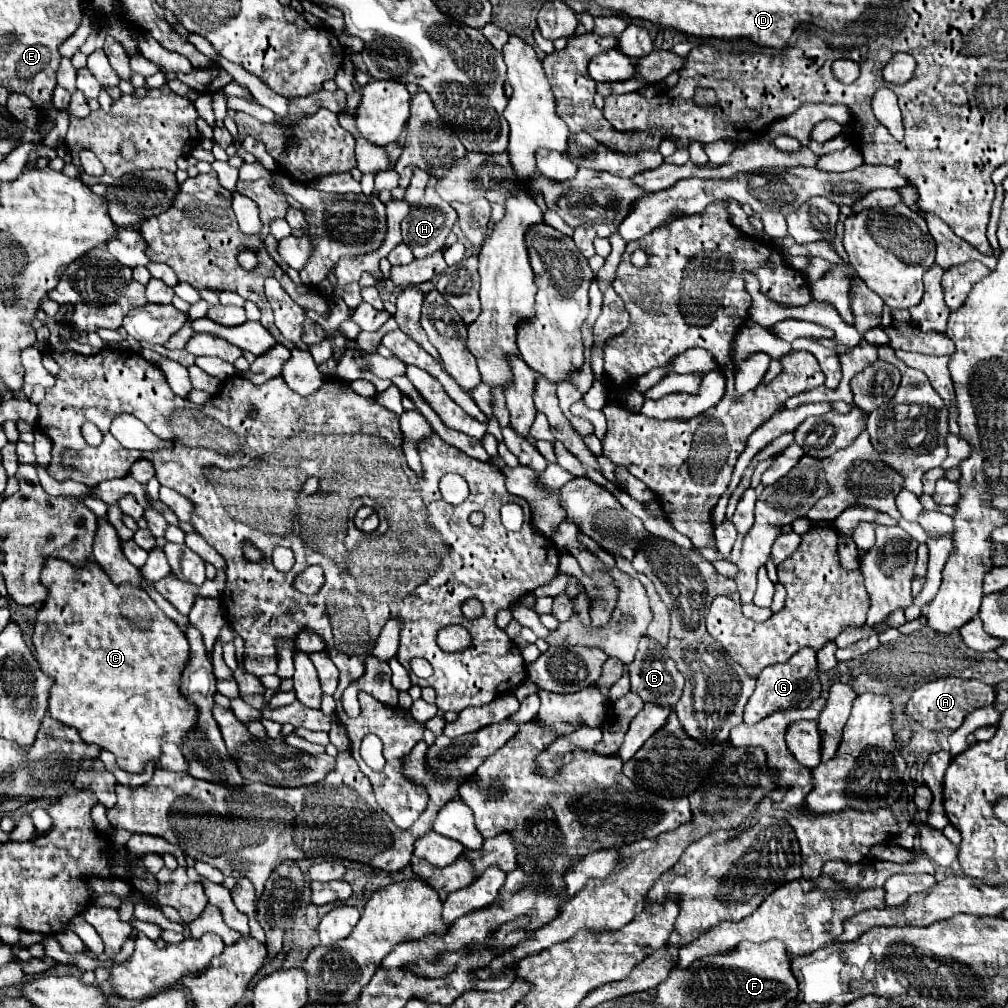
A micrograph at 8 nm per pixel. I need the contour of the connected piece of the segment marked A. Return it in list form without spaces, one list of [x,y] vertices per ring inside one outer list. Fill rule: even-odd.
[[[962,678],[934,680],[934,682],[920,686],[918,690],[914,690],[914,694],[910,696],[910,700],[904,706],[904,716],[918,720],[924,728],[930,728],[936,732],[946,730],[946,728],[956,730],[956,728],[960,728],[960,724],[972,710],[994,704],[994,696],[996,696],[994,688],[980,680],[962,680]]]

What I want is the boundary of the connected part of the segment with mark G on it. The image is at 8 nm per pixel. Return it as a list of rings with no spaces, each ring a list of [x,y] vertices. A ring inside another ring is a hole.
[[[810,648],[798,650],[788,662],[774,664],[764,668],[760,674],[760,690],[754,690],[750,696],[746,710],[744,710],[744,722],[754,724],[766,718],[766,714],[774,714],[774,710],[786,710],[786,708],[806,708],[812,700],[820,696],[820,682],[818,682],[818,670],[816,670],[816,652]]]

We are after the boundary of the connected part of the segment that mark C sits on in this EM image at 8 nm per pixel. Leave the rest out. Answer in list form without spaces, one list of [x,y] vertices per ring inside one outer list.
[[[52,558],[46,562],[40,580],[48,590],[48,598],[38,610],[32,642],[42,672],[54,680],[48,706],[50,716],[76,728],[84,742],[112,752],[116,764],[126,772],[140,774],[148,762],[158,764],[162,744],[182,744],[186,732],[198,722],[198,710],[180,692],[182,672],[190,660],[184,632],[142,588],[114,586],[94,560],[74,570],[68,562]]]

